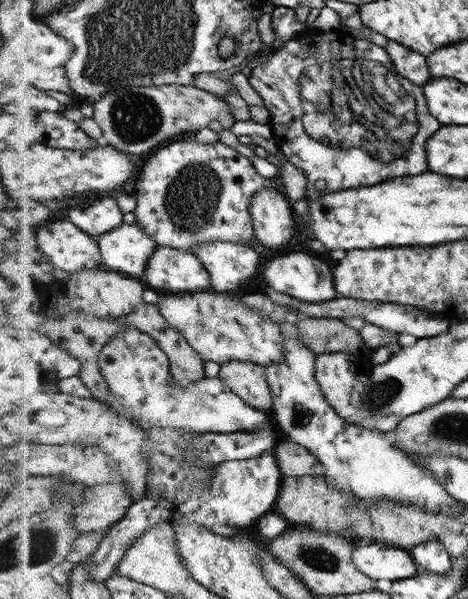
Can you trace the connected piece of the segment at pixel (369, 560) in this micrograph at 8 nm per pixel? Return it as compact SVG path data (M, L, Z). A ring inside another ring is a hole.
M373 541L354 547L353 561L363 574L377 580L402 581L417 576L417 566L403 548L385 548L385 544Z

